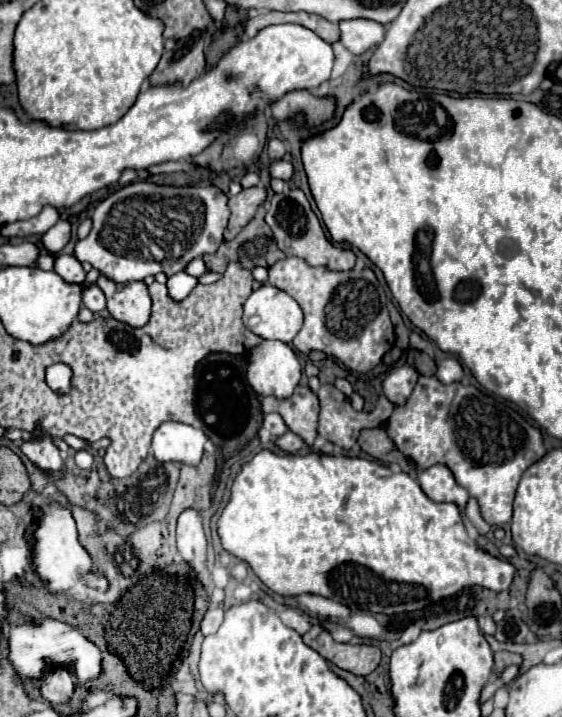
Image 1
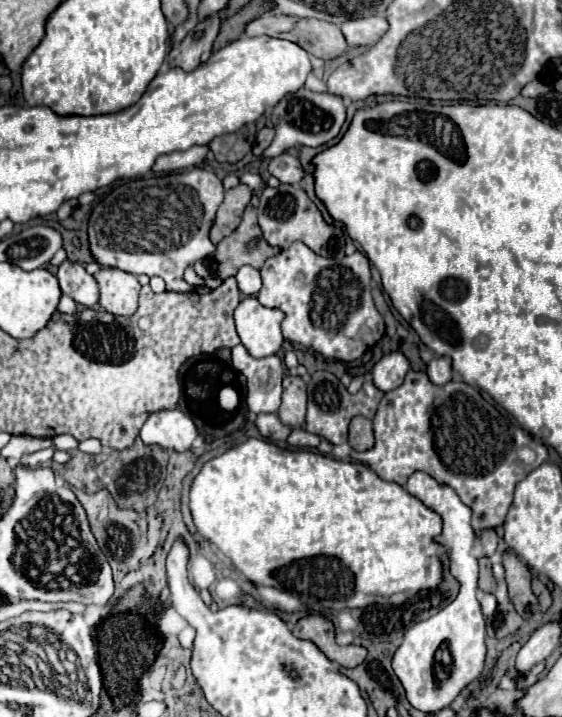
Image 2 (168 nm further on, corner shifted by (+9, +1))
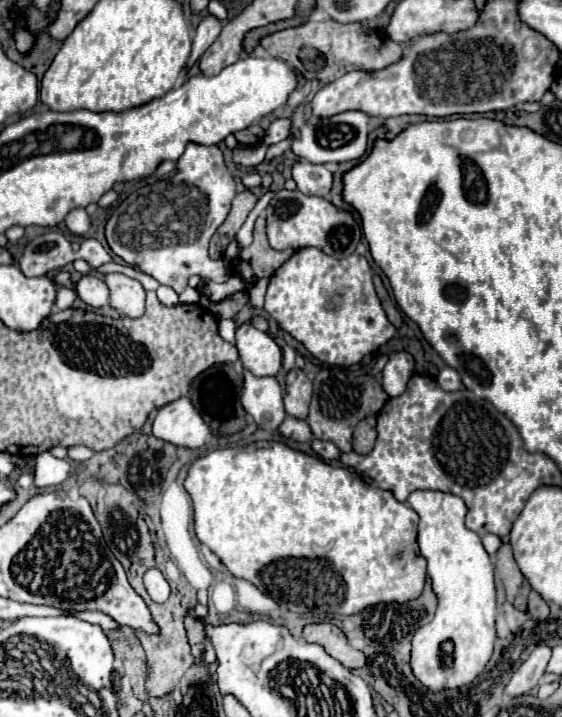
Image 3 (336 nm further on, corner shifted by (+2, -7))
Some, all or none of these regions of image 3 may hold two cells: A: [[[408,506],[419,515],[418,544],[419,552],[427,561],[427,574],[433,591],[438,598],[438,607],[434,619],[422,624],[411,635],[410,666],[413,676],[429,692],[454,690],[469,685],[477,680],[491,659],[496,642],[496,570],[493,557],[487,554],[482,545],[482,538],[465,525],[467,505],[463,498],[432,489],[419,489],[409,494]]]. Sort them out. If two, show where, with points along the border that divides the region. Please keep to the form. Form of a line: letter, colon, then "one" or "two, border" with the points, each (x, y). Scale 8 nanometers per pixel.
A: one

